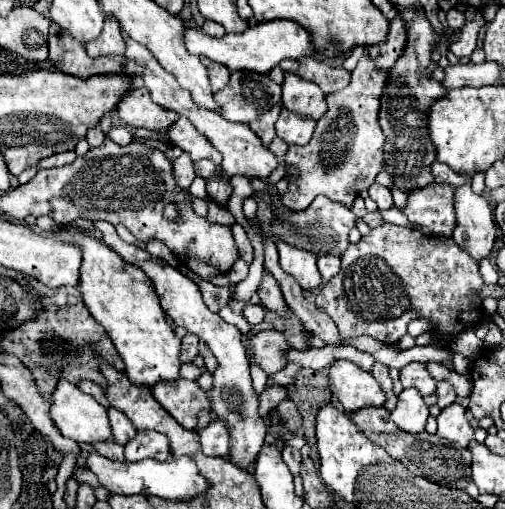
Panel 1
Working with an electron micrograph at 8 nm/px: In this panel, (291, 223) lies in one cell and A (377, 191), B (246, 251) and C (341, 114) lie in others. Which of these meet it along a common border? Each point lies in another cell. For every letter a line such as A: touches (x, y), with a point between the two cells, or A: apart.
A: apart
B: apart
C: touches (326, 197)

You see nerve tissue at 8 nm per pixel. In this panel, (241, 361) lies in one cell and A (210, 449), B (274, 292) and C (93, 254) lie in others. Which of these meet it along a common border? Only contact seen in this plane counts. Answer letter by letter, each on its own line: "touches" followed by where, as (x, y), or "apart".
A: touches (228, 433)
B: apart
C: touches (144, 275)

